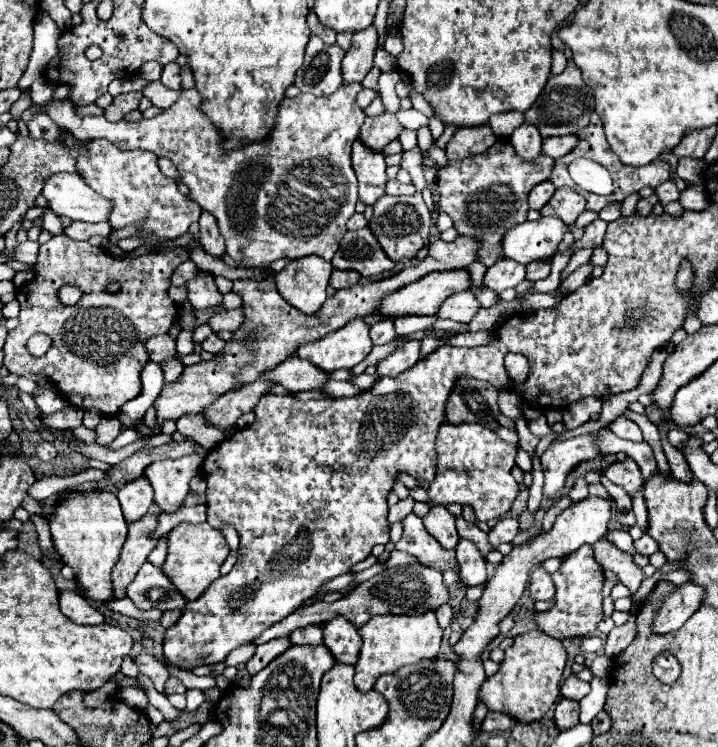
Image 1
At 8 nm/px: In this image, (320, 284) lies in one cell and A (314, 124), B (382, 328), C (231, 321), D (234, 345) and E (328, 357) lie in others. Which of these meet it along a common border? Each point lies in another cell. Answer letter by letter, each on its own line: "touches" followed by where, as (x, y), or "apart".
A: touches (312, 254)
B: apart
C: apart
D: touches (293, 305)
E: apart

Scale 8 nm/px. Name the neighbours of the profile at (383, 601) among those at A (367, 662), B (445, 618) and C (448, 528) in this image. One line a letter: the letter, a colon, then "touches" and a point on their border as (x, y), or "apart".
A: touches (395, 614)
B: touches (441, 605)
C: apart

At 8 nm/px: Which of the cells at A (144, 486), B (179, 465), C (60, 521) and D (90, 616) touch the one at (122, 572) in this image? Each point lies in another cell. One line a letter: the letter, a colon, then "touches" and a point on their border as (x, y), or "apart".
A: touches (142, 515)
B: touches (157, 506)
C: touches (116, 561)
D: apart

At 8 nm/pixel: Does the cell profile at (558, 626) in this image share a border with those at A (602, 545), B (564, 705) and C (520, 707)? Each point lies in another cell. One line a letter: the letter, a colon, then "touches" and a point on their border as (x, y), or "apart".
A: touches (595, 559)
B: apart
C: touches (549, 635)

